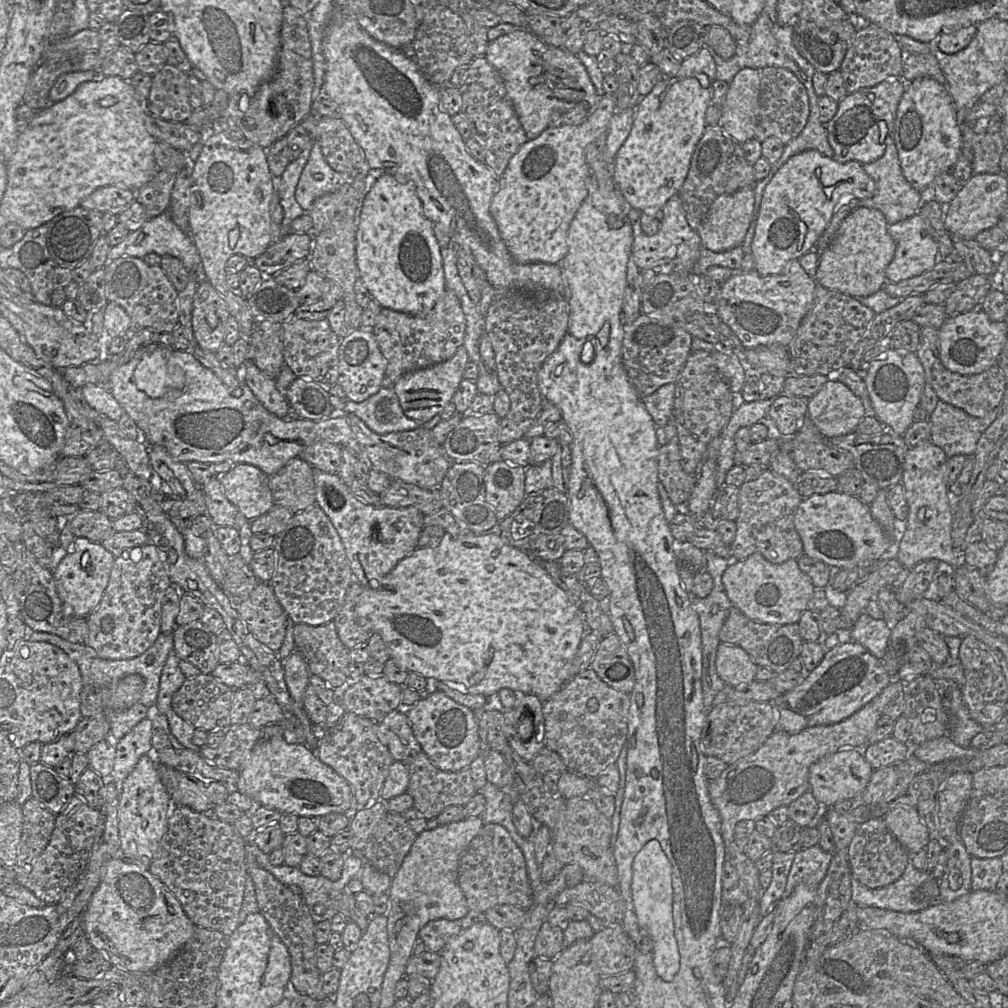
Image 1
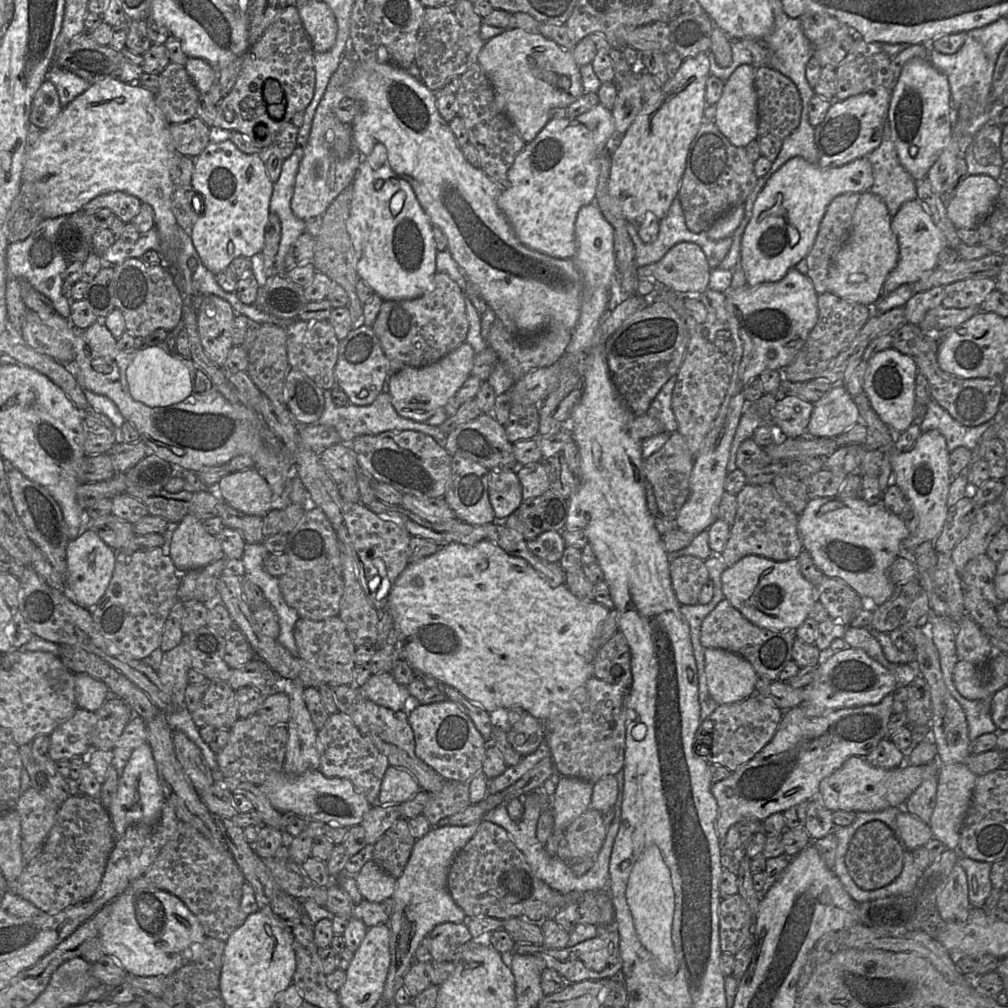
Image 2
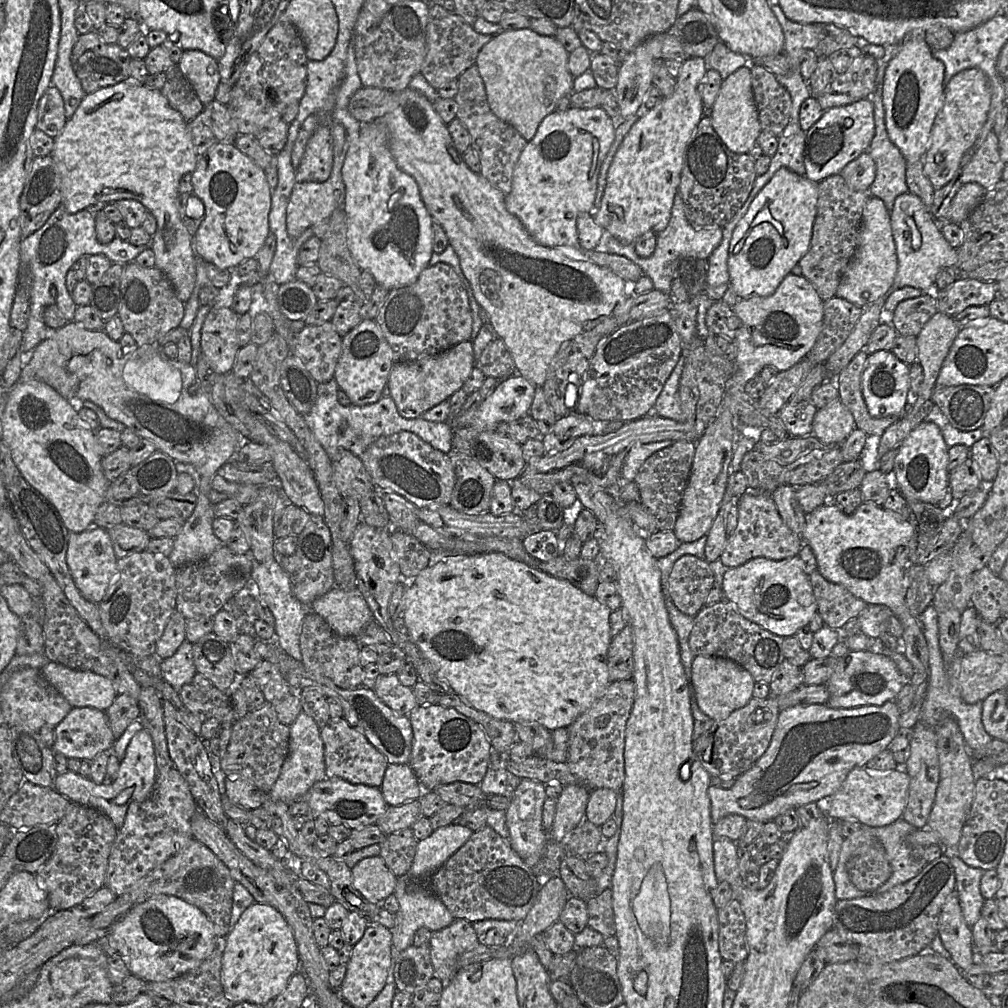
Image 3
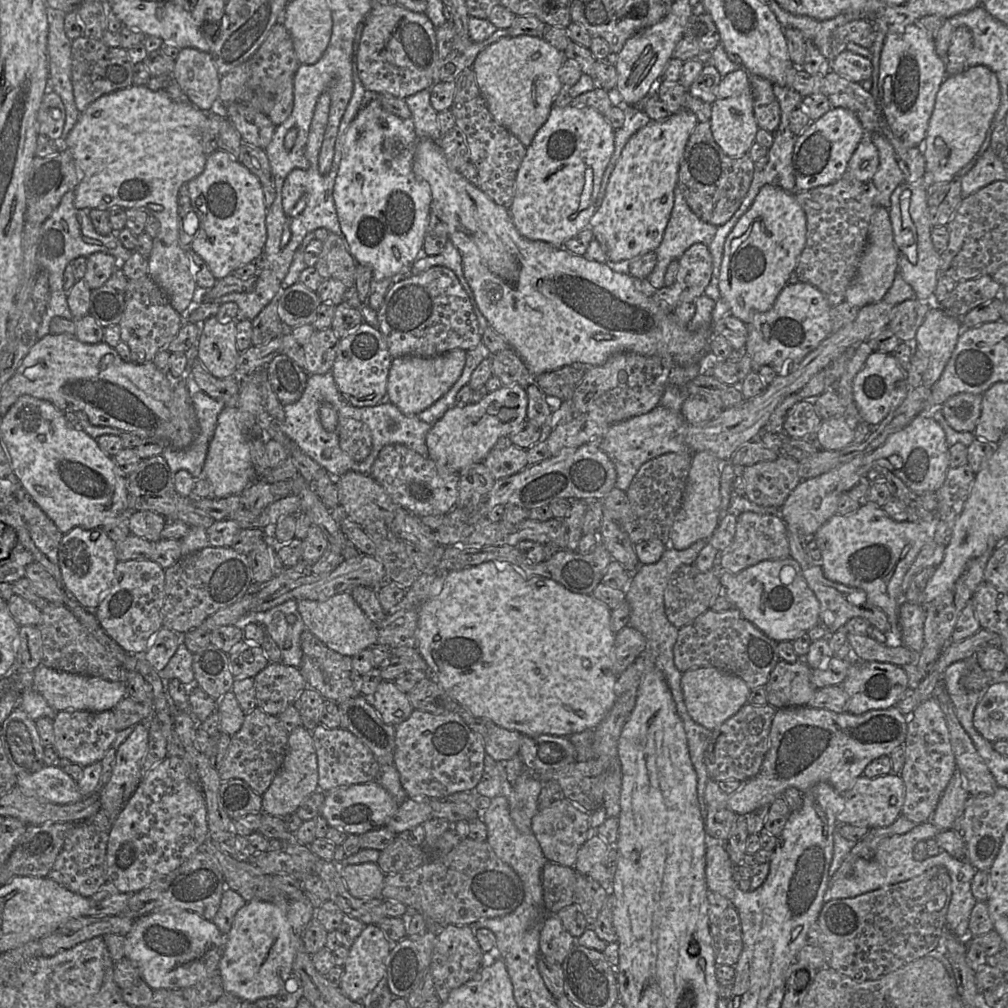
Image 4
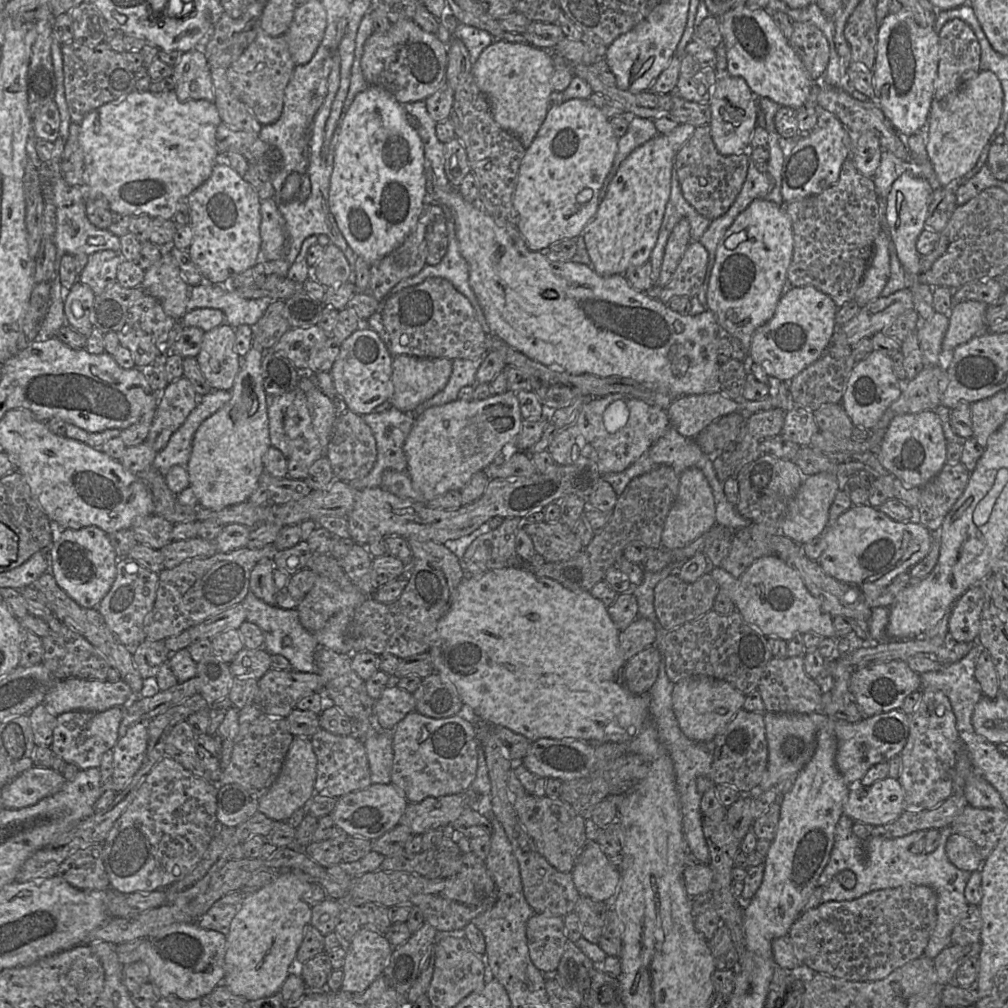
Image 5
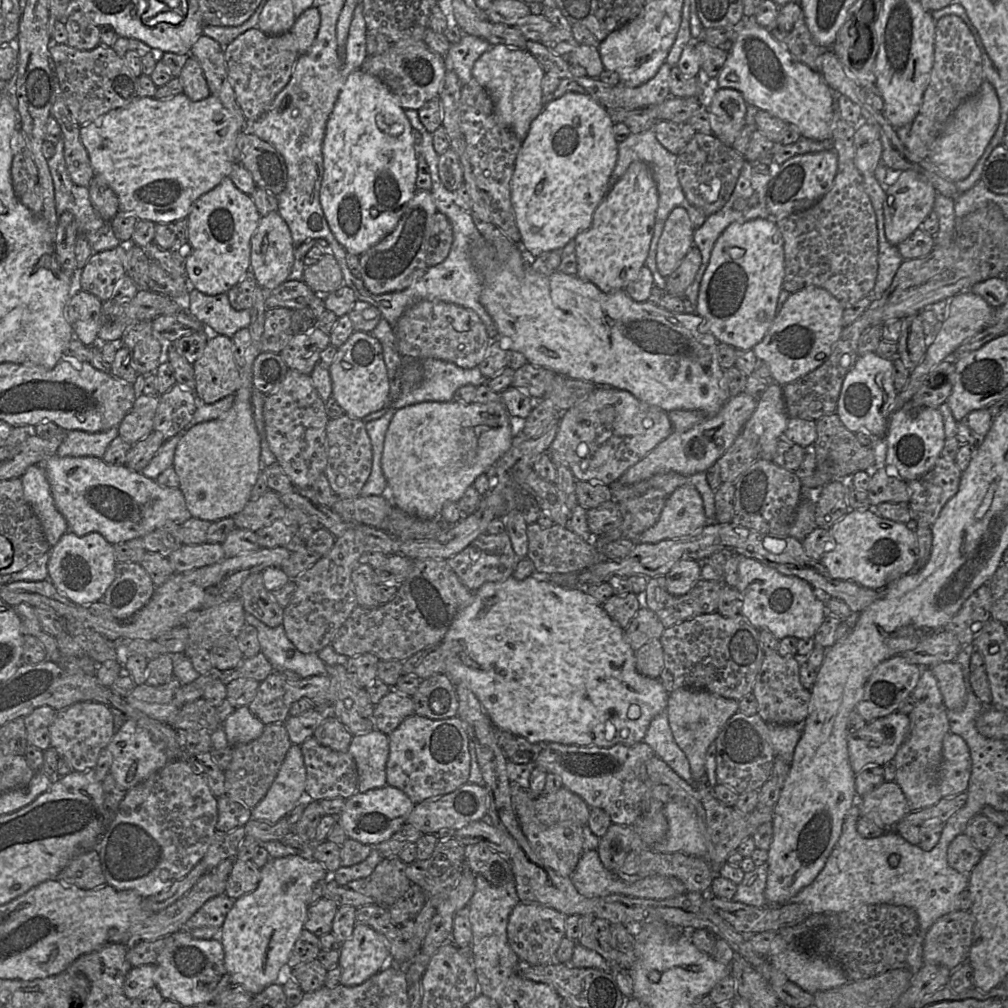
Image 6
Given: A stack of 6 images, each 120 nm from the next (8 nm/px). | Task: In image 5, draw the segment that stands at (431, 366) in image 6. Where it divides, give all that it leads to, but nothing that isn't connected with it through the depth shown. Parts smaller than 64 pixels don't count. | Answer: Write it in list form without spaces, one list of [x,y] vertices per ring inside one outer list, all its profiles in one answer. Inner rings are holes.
[[[484,356],[478,357],[476,359],[454,359],[454,360],[452,360],[452,373],[451,373],[451,376],[450,376],[446,386],[444,387],[444,389],[441,390],[440,392],[438,392],[437,394],[435,394],[432,398],[419,404],[412,412],[407,412],[407,413],[412,413],[413,418],[415,419],[417,416],[419,416],[421,413],[423,413],[426,409],[428,409],[430,407],[440,406],[440,405],[449,403],[451,401],[457,400],[458,392],[462,387],[467,386],[467,385],[474,386],[476,384],[476,372],[477,372],[479,366],[481,365],[483,359],[484,359]]]

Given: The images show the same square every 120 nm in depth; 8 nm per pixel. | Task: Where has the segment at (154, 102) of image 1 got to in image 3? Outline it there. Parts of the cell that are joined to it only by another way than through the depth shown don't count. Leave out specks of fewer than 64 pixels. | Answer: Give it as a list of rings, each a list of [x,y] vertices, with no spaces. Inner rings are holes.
[[[177,65],[166,73],[161,93],[167,99],[170,107],[178,111],[187,123],[194,120],[204,109],[205,105],[200,101]]]

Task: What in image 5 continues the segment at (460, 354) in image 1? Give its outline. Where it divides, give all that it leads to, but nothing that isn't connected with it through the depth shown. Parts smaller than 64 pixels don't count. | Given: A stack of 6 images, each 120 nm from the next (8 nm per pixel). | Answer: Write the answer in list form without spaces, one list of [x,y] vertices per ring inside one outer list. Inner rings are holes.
[[[400,354],[392,360],[391,405],[402,412],[412,412],[419,404],[432,398],[446,386],[452,373],[452,360],[448,358],[421,358]]]

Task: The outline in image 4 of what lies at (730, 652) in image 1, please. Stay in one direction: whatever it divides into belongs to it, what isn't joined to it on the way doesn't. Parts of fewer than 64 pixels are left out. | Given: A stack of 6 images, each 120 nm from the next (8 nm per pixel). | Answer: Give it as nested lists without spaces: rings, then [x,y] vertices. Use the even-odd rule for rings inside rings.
[[[700,667],[684,672],[681,688],[688,714],[696,723],[711,731],[736,714],[747,703],[750,693],[742,678],[715,667]]]

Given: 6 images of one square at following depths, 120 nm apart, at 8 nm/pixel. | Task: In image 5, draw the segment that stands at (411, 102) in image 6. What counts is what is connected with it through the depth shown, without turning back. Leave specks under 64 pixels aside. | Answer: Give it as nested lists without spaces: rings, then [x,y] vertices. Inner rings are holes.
[[[401,20],[393,23],[386,32],[373,32],[367,38],[360,66],[368,85],[386,90],[400,104],[425,100],[445,82],[447,46],[439,41],[436,34],[424,31],[413,20]]]

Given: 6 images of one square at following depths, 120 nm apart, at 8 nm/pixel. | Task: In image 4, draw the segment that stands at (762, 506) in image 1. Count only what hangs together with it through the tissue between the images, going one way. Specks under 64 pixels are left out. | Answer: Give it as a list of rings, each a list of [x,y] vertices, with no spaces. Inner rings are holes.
[[[753,511],[740,513],[736,518],[736,531],[731,544],[715,558],[722,569],[738,573],[760,561],[790,557],[787,526],[779,514],[760,514]]]

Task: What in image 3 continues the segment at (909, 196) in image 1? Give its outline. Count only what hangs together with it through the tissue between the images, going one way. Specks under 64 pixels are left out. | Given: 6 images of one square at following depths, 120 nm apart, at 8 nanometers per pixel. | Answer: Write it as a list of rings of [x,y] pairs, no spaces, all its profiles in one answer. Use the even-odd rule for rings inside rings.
[[[883,80],[876,81],[875,90],[868,98],[873,103],[875,123],[875,135],[868,153],[876,164],[876,177],[869,191],[872,196],[883,200],[891,213],[897,196],[909,192],[909,188],[906,182],[907,162],[890,140],[886,130],[882,93]]]

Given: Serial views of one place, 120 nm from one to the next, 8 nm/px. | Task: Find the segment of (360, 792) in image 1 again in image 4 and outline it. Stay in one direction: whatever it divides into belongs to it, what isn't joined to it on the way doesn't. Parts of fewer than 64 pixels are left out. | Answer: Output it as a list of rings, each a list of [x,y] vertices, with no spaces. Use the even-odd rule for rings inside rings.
[[[319,724],[312,731],[312,737],[317,753],[319,790],[329,792],[339,787],[378,782],[381,766],[371,750],[350,731],[341,727],[329,729]]]

